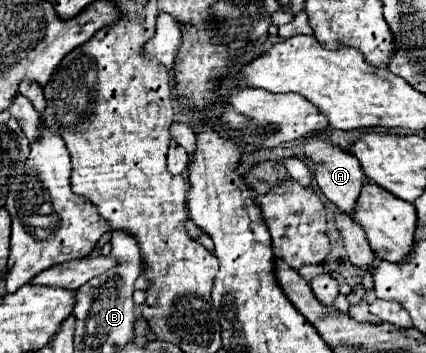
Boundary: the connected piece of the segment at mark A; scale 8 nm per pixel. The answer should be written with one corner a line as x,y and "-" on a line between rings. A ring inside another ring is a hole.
309,138
303,146
303,152
305,152
305,156
309,156
315,162
315,178
317,178
317,184
319,184
321,192
327,196
327,200
331,200
341,212
351,214
357,206
361,188
367,180
365,174
363,174
361,162
353,154
349,154
345,150
339,150
339,146
323,142
319,138

